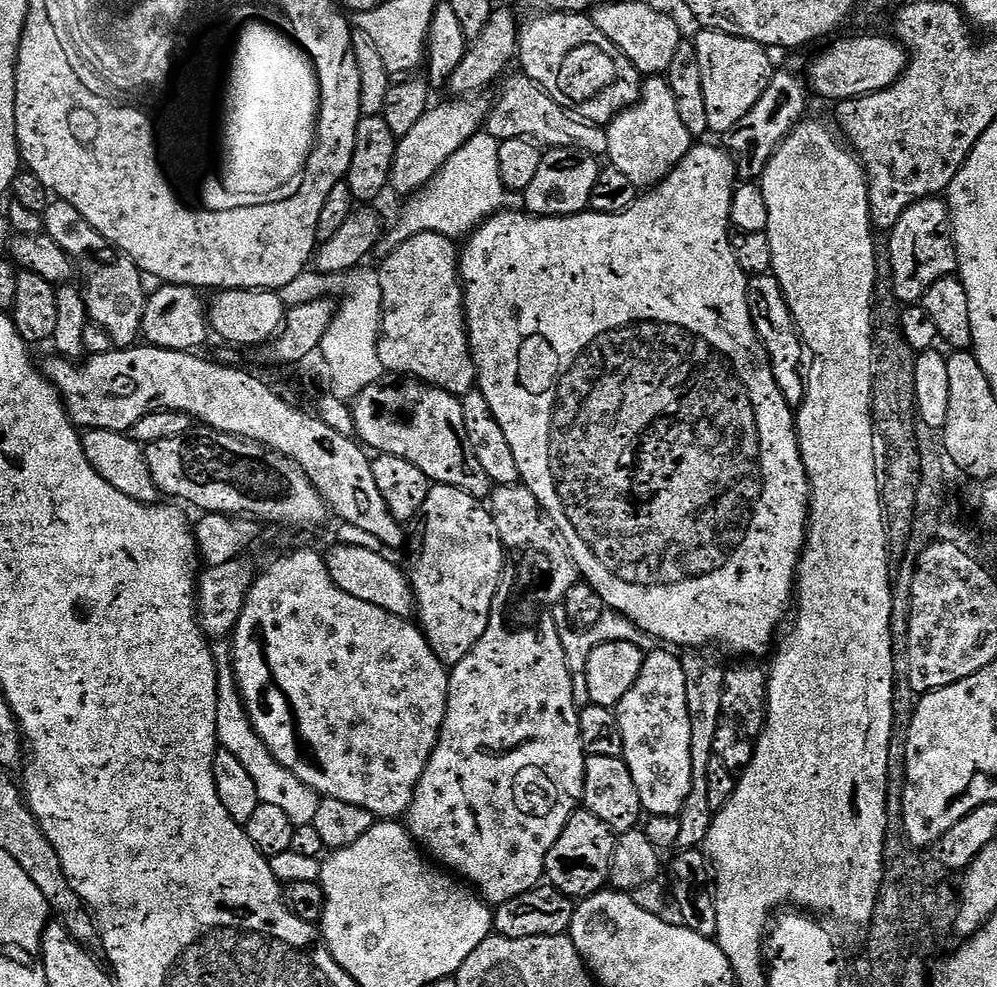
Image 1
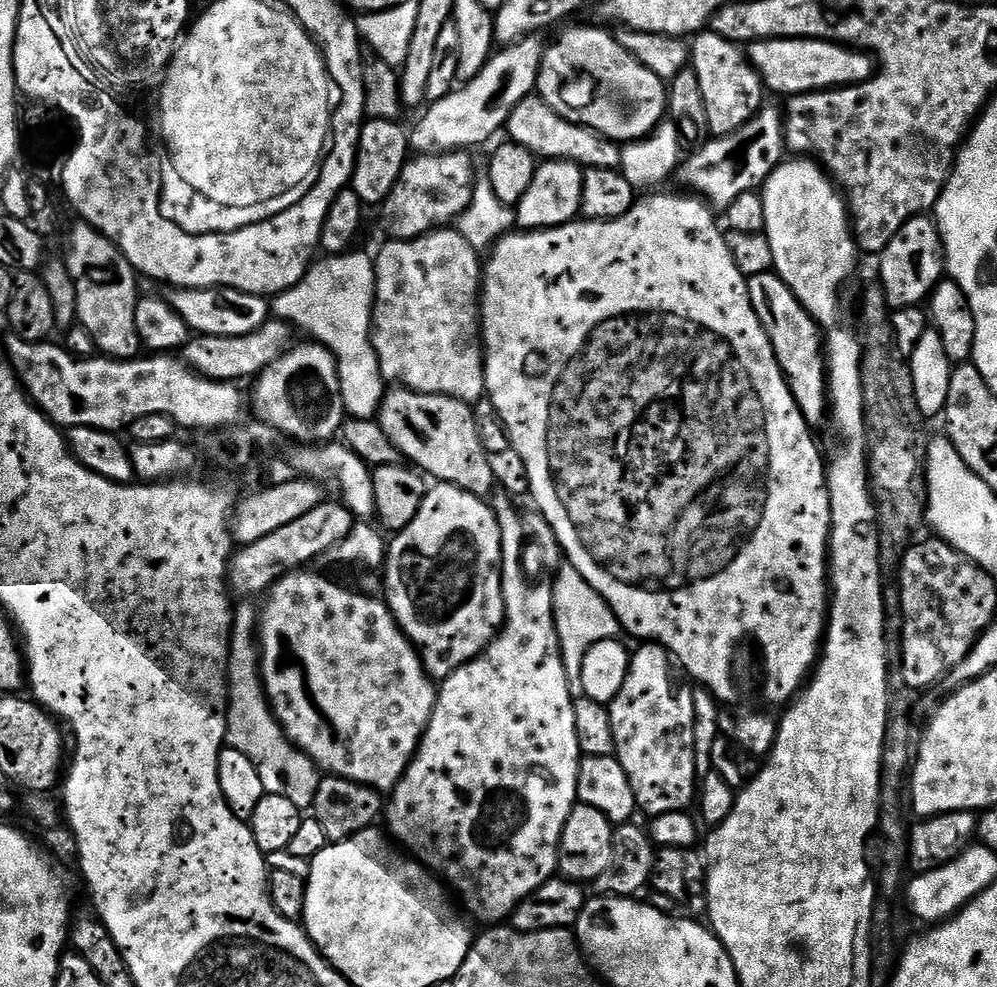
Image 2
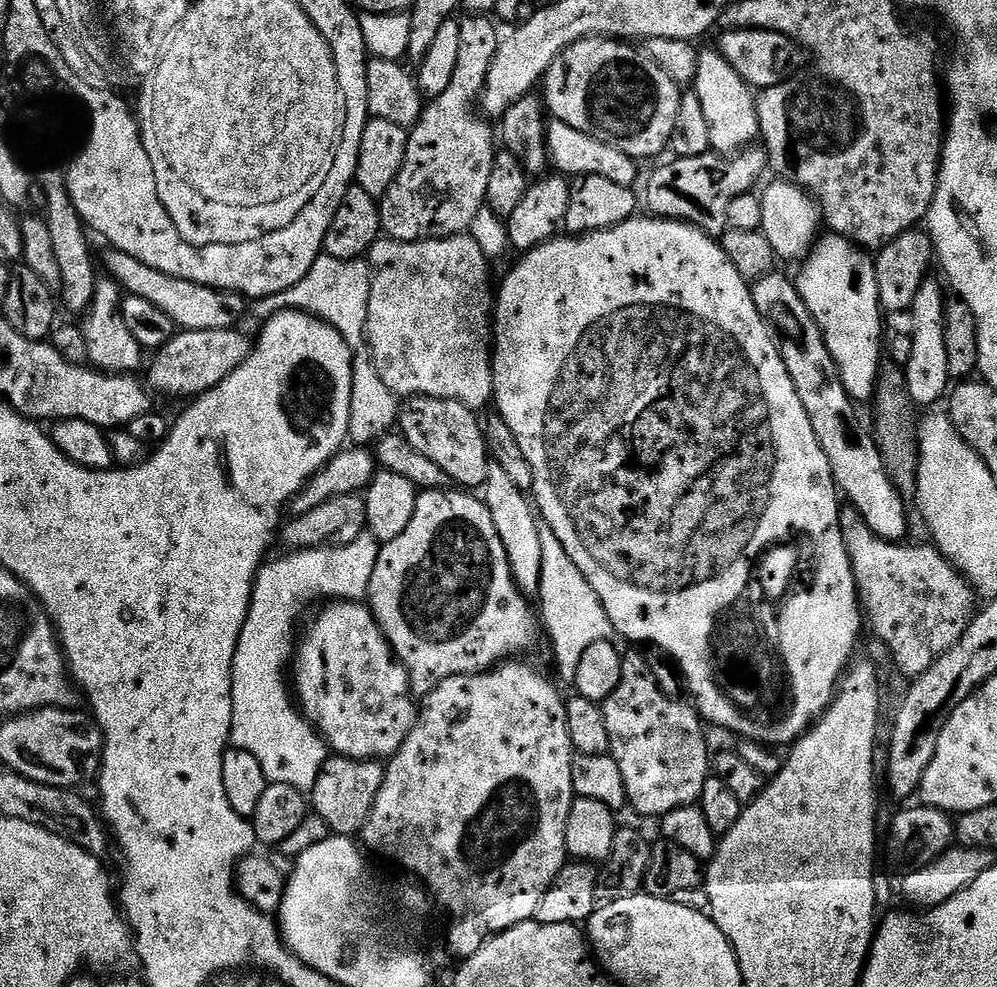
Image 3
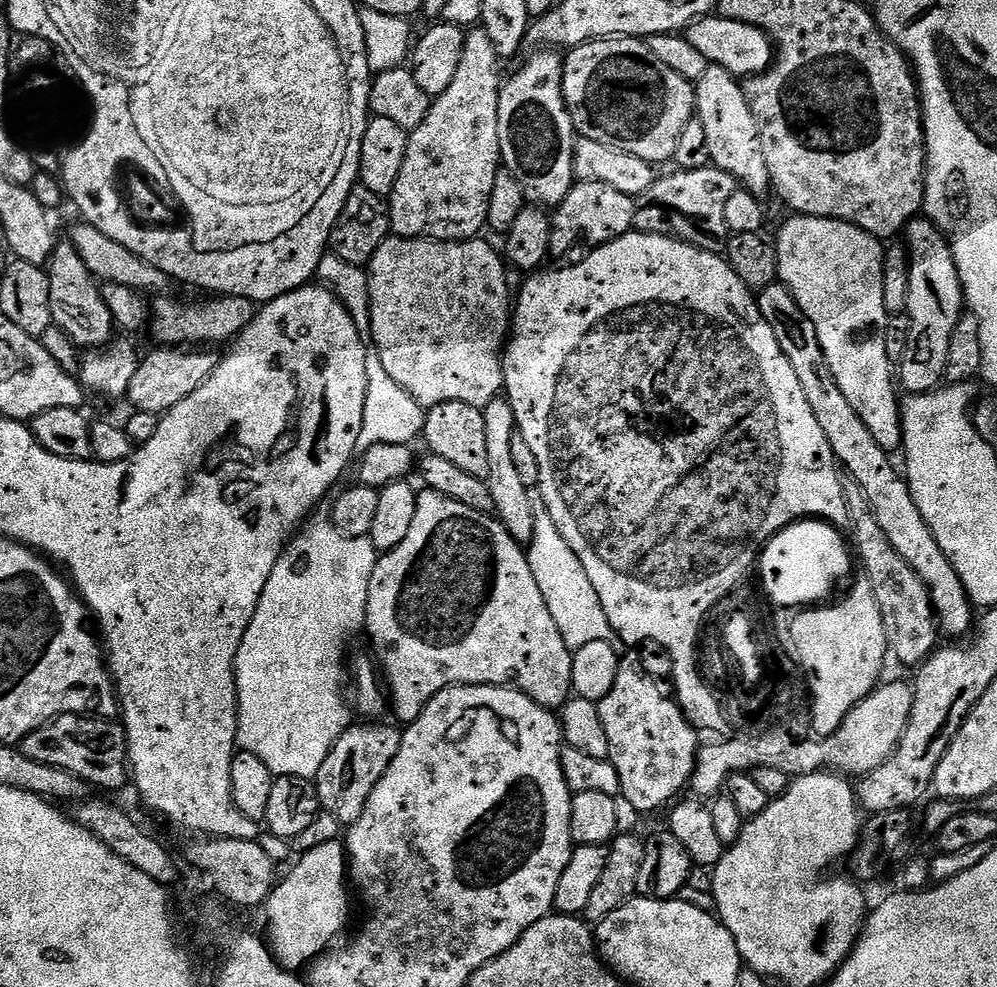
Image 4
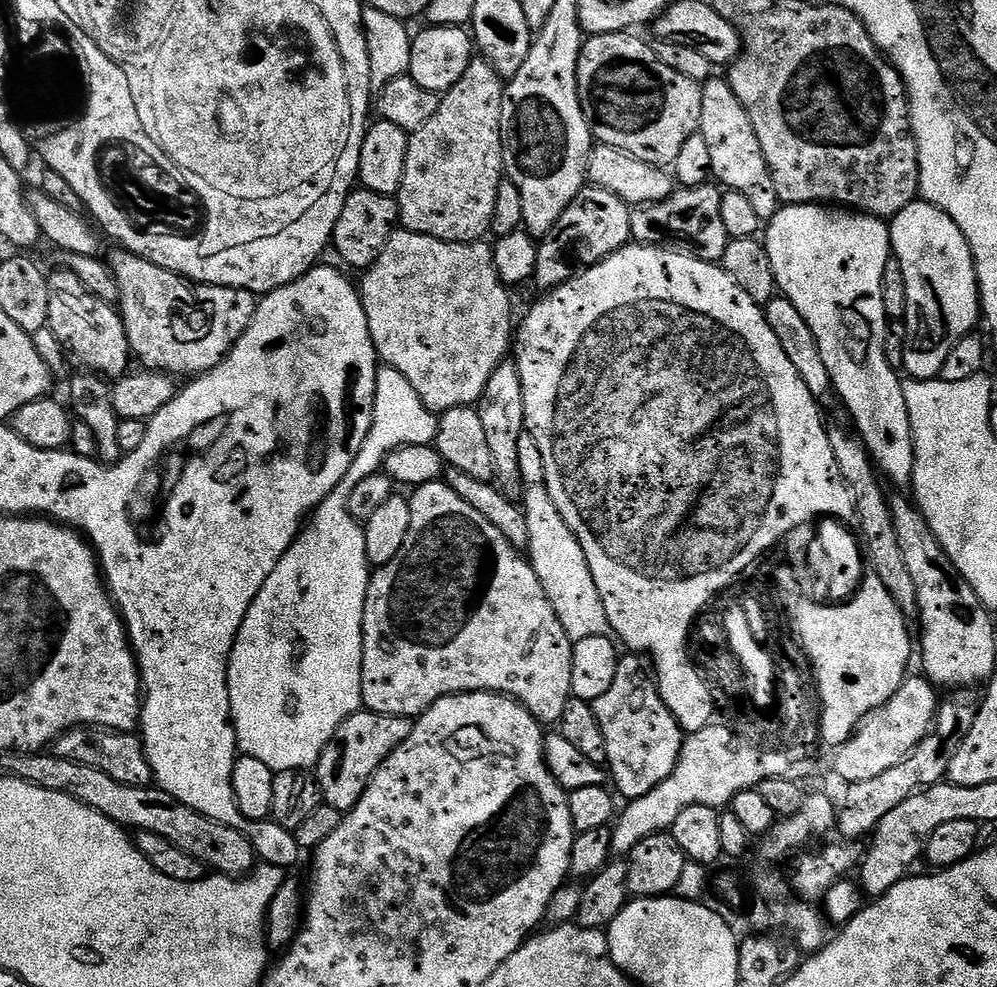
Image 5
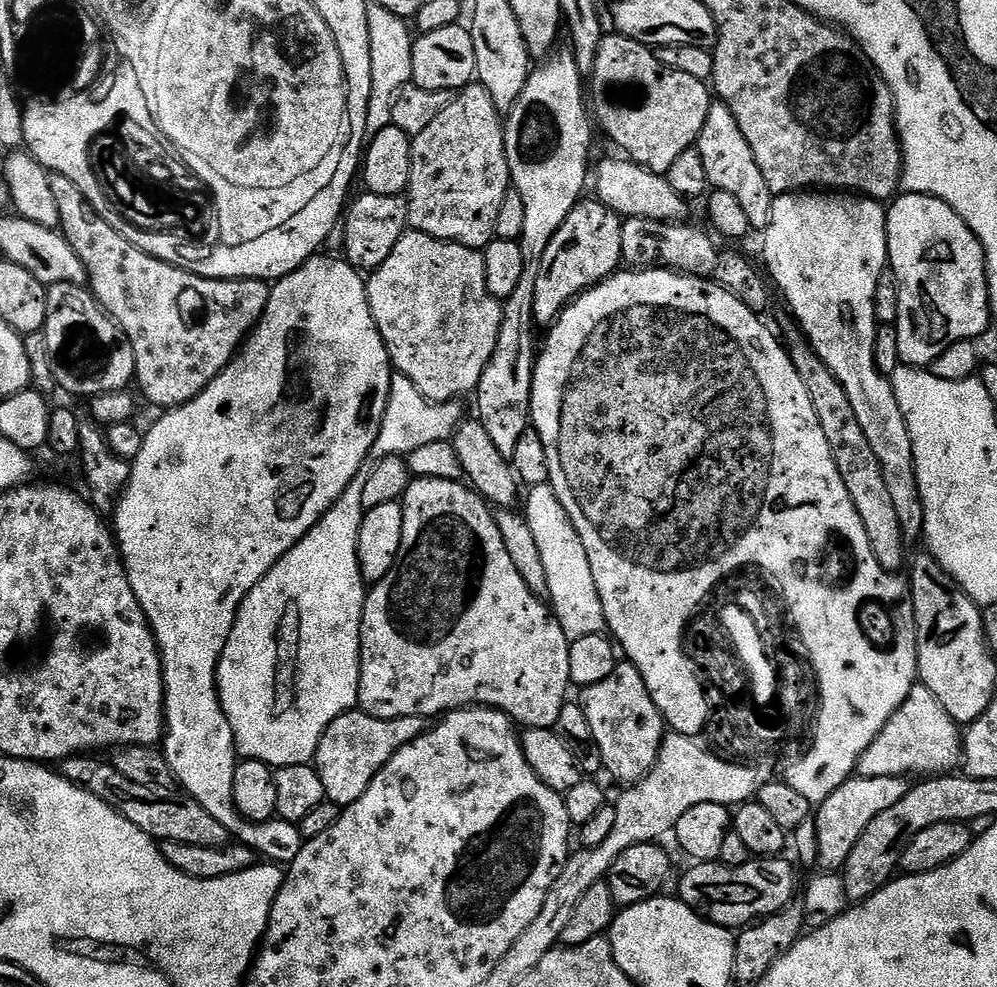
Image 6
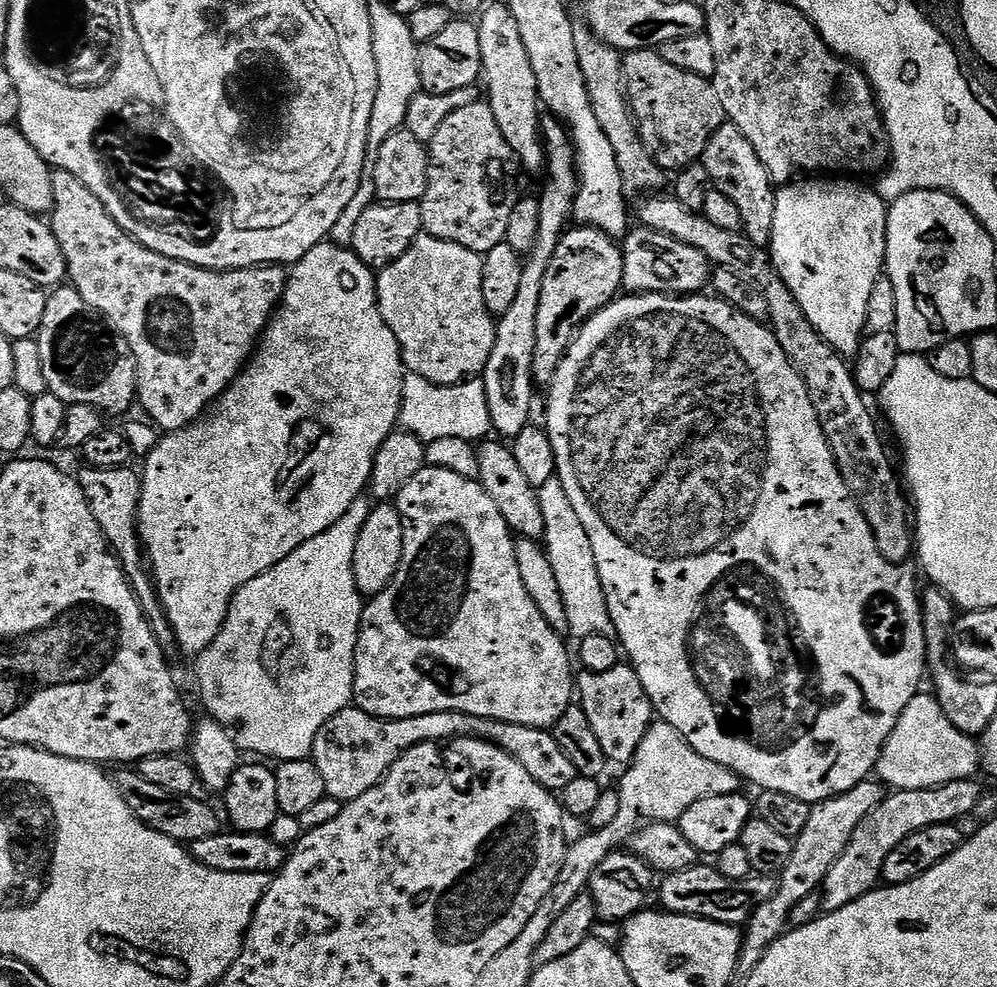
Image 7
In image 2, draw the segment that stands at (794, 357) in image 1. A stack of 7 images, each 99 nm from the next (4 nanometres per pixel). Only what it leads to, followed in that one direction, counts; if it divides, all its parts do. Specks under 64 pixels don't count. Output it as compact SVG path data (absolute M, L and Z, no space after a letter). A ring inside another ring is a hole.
M775 271L747 277L747 281L754 314L758 314L758 322L762 322L770 338L770 346L774 346L778 366L788 379L794 402L798 402L798 410L802 410L809 426L817 426L816 424L826 420L830 412L826 352L822 347L821 329L798 302L790 286L786 286L786 282L782 282L782 278L776 275Z

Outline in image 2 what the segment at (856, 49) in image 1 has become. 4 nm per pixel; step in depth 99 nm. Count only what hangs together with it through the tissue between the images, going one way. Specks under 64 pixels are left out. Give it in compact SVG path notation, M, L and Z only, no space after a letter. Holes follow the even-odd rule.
M753 40L747 45L748 63L756 69L764 87L769 93L777 92L783 98L801 96L807 92L823 92L830 88L847 88L850 84L861 84L874 74L874 60L863 50L853 50L843 44L834 44L830 40Z

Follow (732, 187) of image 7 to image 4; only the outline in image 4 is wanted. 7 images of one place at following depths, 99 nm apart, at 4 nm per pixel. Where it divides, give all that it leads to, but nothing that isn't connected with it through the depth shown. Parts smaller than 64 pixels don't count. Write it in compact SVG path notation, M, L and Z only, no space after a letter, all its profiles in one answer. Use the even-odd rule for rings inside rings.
M709 64L706 74L695 81L694 87L696 112L706 130L706 146L710 150L711 163L733 176L743 191L761 198L767 197L772 186L770 170L766 170L766 154L762 154L758 122L746 102L741 81L722 70L722 66Z

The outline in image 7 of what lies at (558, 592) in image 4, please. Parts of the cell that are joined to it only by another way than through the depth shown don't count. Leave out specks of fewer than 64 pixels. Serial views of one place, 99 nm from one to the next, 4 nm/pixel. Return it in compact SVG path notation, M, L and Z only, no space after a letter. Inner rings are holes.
M553 478L538 490L538 495L544 519L542 544L550 558L550 566L554 566L558 586L562 589L562 602L566 602L568 632L576 635L577 641L591 636L615 637L616 627L606 606L606 594L598 578L598 566L594 562L590 537L578 519L578 514L574 514L574 506L570 506L570 498L566 498L566 490L562 490L562 482L559 478Z

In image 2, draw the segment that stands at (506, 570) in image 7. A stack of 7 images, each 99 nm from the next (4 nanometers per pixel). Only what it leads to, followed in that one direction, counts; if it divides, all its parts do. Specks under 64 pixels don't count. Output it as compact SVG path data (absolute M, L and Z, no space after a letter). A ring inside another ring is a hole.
M436 482L429 487L428 493L424 495L422 506L418 514L414 514L414 522L406 526L401 532L395 533L391 537L386 548L386 559L382 565L382 599L392 611L392 616L396 620L396 625L407 634L412 645L420 654L420 661L424 664L424 669L433 681L442 682L454 670L458 670L464 664L469 664L475 660L490 641L495 638L496 633L504 627L504 583L500 577L500 559L502 558L502 546L500 545L500 531L496 516L492 513L492 505L487 499L470 494L453 484Z

